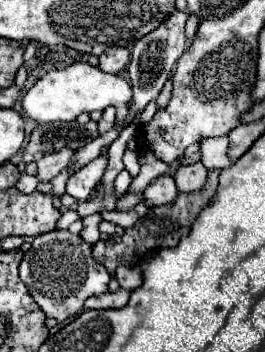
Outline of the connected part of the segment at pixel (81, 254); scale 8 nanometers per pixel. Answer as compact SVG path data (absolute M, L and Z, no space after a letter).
M51 230L43 236L37 236L31 242L31 250L23 256L19 276L47 318L55 318L57 322L75 318L83 310L83 304L89 296L107 292L111 280L107 268L93 260L91 246L69 230Z

